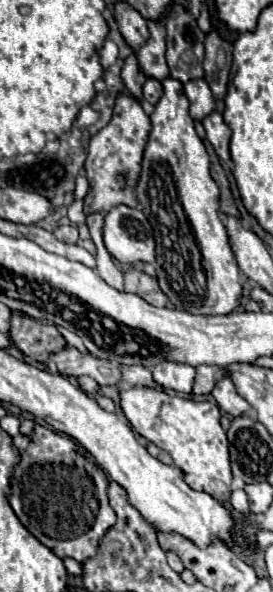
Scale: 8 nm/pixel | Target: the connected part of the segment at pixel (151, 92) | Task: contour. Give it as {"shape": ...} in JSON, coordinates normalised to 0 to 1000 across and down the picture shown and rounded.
{"shape":[[[542,132],[535,142],[527,142],[527,169],[542,169],[549,176],[571,179],[586,162],[593,162],[593,142],[579,135],[564,135],[564,132]]]}

